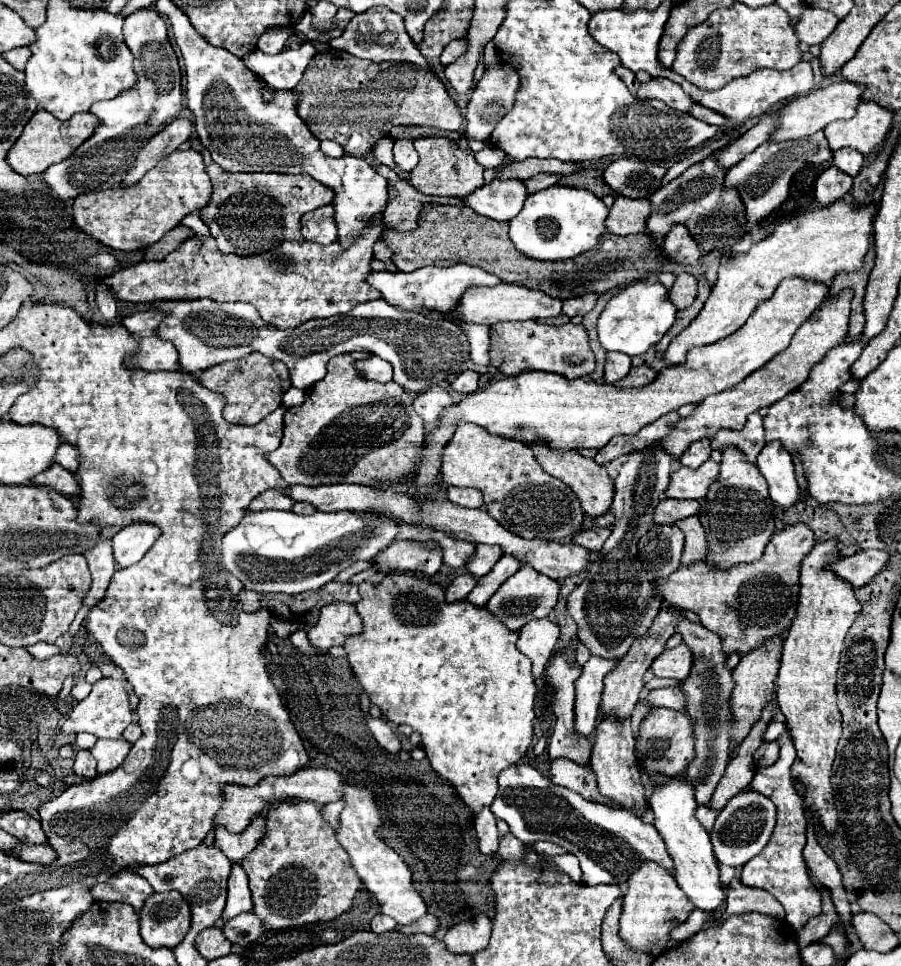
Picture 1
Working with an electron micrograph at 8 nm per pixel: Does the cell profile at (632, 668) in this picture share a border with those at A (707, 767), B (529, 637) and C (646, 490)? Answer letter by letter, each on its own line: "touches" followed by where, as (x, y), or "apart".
A: touches (676, 619)
B: apart
C: touches (643, 634)

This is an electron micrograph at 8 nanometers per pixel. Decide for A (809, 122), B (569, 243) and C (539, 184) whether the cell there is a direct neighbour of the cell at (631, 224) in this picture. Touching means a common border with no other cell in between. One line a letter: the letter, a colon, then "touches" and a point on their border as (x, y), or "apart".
A: apart
B: touches (605, 220)
C: apart

